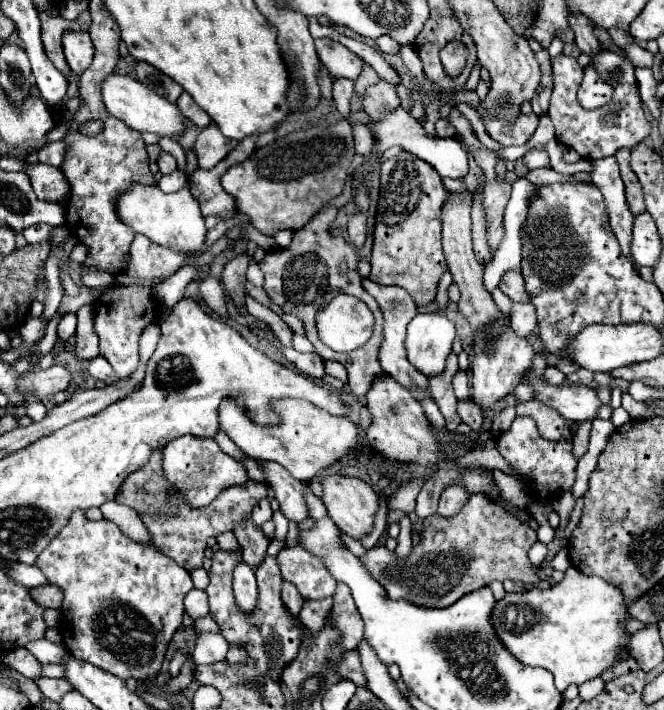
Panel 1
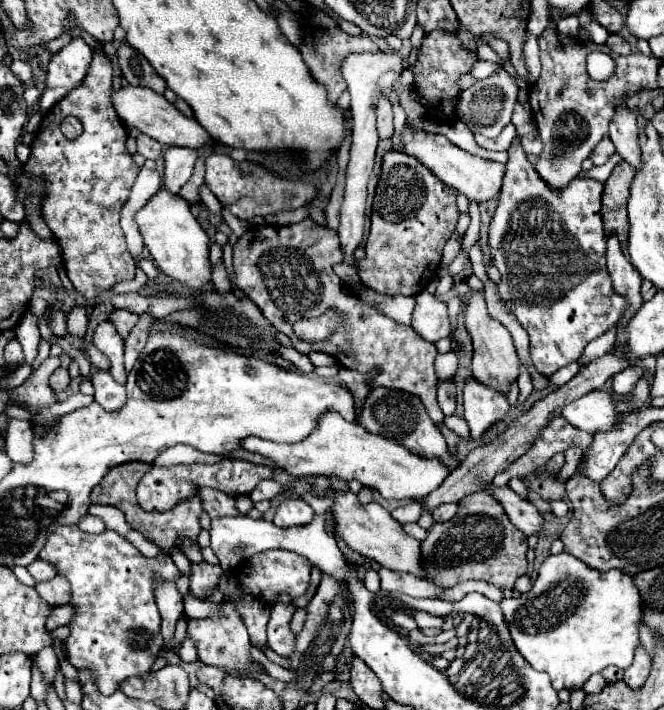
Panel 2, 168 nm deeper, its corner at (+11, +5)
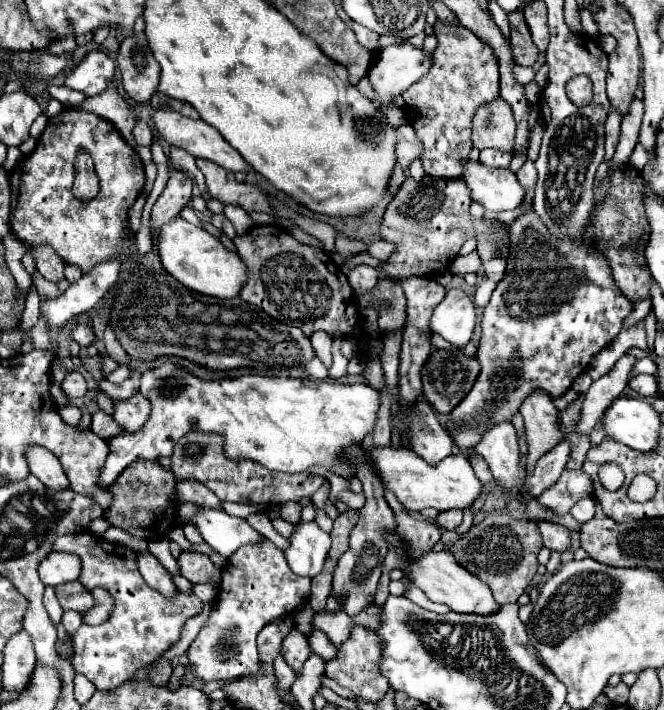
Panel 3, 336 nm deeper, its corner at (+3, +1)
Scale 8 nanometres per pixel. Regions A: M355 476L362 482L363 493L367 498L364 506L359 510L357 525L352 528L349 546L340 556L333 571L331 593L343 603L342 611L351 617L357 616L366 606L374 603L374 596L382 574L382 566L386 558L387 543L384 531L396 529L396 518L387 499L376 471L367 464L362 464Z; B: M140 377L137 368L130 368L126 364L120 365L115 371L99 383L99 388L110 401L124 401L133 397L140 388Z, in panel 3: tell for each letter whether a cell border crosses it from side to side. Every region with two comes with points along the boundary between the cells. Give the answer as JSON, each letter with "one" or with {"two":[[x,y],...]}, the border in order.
{"A":"one","B":{"two":[[130,368],[128,376],[124,380],[118,383],[104,381]]}}

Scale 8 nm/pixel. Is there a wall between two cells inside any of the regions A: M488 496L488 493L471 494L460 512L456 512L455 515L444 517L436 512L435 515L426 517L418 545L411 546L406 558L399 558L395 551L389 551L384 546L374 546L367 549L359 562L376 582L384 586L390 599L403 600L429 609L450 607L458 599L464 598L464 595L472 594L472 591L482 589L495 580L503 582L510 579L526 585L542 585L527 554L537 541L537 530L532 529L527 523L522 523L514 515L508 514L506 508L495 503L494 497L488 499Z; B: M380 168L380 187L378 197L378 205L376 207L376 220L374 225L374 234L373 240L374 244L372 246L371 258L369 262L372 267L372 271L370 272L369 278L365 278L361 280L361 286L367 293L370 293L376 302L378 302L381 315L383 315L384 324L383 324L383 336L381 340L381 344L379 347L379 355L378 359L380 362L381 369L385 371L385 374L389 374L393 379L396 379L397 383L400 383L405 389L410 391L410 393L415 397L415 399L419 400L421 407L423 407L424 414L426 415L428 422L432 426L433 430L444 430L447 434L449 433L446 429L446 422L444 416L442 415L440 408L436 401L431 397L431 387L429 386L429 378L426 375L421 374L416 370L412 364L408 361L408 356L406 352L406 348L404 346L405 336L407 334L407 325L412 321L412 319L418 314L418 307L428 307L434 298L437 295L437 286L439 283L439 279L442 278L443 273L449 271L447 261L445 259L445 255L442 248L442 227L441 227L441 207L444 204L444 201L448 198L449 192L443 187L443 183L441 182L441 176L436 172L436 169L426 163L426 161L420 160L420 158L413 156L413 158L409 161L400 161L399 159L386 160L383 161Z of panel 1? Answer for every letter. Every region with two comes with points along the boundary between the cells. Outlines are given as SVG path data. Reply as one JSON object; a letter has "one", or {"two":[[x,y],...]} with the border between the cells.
{"A":"one","B":{"two":[[368,278],[379,284],[401,286],[417,307]]}}

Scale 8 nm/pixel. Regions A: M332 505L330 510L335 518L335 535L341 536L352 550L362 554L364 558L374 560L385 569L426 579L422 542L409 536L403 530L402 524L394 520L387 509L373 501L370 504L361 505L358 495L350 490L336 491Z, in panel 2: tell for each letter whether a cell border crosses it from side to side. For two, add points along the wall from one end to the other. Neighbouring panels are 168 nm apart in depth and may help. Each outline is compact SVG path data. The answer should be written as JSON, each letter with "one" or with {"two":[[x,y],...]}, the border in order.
{"A":"one"}

